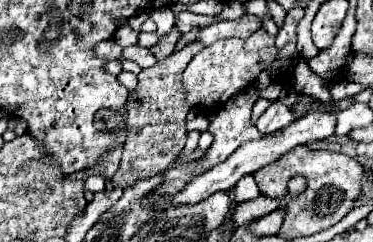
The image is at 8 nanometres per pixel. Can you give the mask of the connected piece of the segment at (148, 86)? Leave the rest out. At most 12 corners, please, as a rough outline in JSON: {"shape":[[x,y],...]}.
{"shape":[[191,43],[139,73],[112,187],[161,173],[183,151]]}

